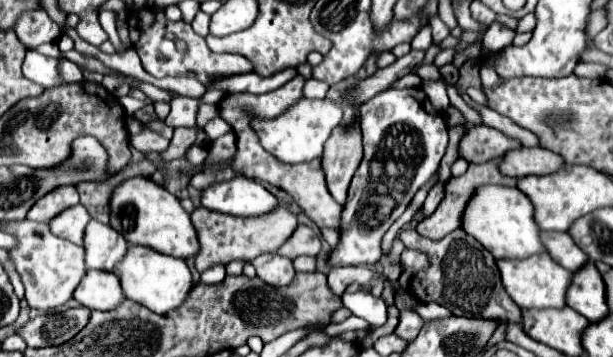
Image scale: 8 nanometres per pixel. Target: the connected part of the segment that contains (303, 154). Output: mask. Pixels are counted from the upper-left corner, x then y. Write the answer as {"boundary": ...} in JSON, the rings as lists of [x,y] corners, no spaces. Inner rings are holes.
{"boundary":[[[301,97],[295,105],[287,107],[275,119],[253,119],[253,131],[257,133],[261,145],[283,163],[307,163],[321,157],[323,145],[329,139],[333,127],[343,119],[343,107],[329,99],[305,99]]]}

